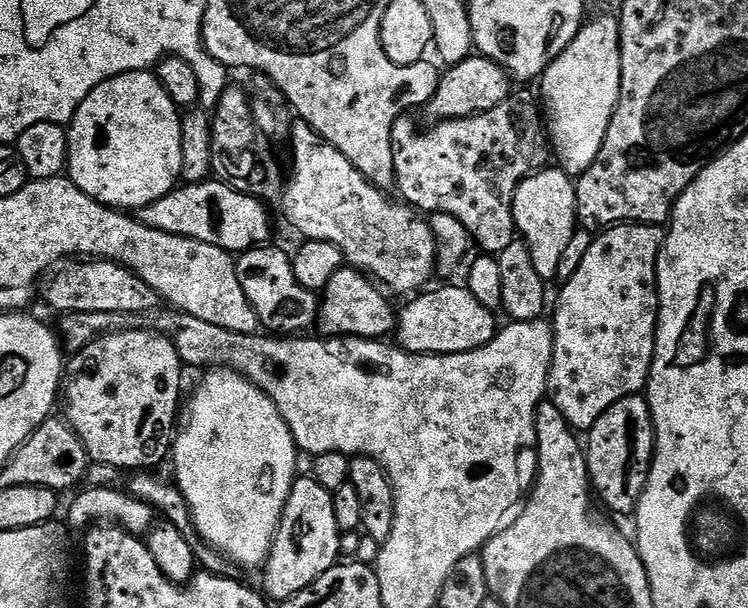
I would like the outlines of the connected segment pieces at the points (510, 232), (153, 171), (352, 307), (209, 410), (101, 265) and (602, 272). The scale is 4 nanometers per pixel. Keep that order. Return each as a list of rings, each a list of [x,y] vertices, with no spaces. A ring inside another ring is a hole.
[[[519,92],[508,96],[506,102],[502,102],[502,106],[494,106],[494,110],[486,110],[457,120],[441,120],[428,126],[432,128],[426,129],[425,132],[419,132],[416,129],[415,122],[411,120],[411,115],[408,114],[398,117],[392,127],[394,174],[396,175],[394,188],[395,191],[400,191],[399,199],[424,214],[439,214],[458,218],[458,222],[462,222],[462,226],[466,226],[468,235],[474,241],[475,247],[477,244],[480,247],[479,251],[484,254],[499,254],[502,250],[506,250],[506,246],[510,246],[510,242],[517,235],[516,223],[514,222],[514,194],[525,178],[531,176],[534,172],[539,172],[542,168],[549,167],[550,164],[550,141],[541,105],[533,93],[532,97],[528,92]]]
[[[151,71],[127,72],[98,85],[84,99],[74,114],[68,133],[67,175],[90,198],[117,210],[139,210],[150,202],[158,202],[181,183],[182,130],[181,109],[162,90]]]
[[[345,266],[330,278],[330,282],[322,293],[320,300],[320,314],[318,328],[328,338],[343,338],[346,336],[360,336],[363,340],[380,340],[393,331],[398,319],[397,313],[392,312],[389,297],[364,273],[356,271],[351,266]]]
[[[213,366],[207,369],[201,376],[204,377],[201,378],[200,385],[193,390],[192,397],[189,400],[187,397],[186,403],[183,405],[182,411],[178,416],[178,427],[174,432],[174,443],[170,453],[170,464],[176,467],[174,484],[185,496],[185,500],[192,514],[192,525],[196,527],[196,532],[199,533],[201,538],[214,546],[219,552],[223,552],[228,559],[239,564],[241,569],[259,569],[268,560],[268,555],[272,550],[272,543],[276,538],[276,531],[280,529],[280,519],[284,513],[288,495],[298,475],[296,471],[298,449],[294,442],[294,434],[290,430],[290,426],[286,426],[286,422],[282,418],[282,414],[278,410],[276,403],[257,384],[246,379],[241,372],[235,372],[233,368]]]
[[[72,258],[67,262],[61,263],[55,270],[49,271],[47,275],[39,281],[38,292],[56,314],[66,312],[125,312],[126,314],[152,314],[161,307],[160,296],[142,278],[134,275],[129,268],[124,268],[120,264],[115,264],[112,260],[97,260],[88,258],[81,262],[79,259]]]
[[[629,222],[627,224],[618,224],[611,228],[603,229],[593,239],[590,250],[586,250],[586,258],[582,258],[582,266],[574,270],[574,278],[563,281],[560,292],[560,301],[556,304],[556,317],[550,320],[552,326],[552,365],[548,375],[547,399],[558,410],[562,410],[562,418],[577,433],[587,433],[589,428],[618,402],[627,396],[634,396],[643,393],[648,386],[648,375],[652,369],[652,359],[656,349],[656,321],[658,319],[658,297],[656,295],[656,259],[660,257],[660,248],[664,244],[665,233],[659,227],[650,224],[641,224],[639,222]]]

